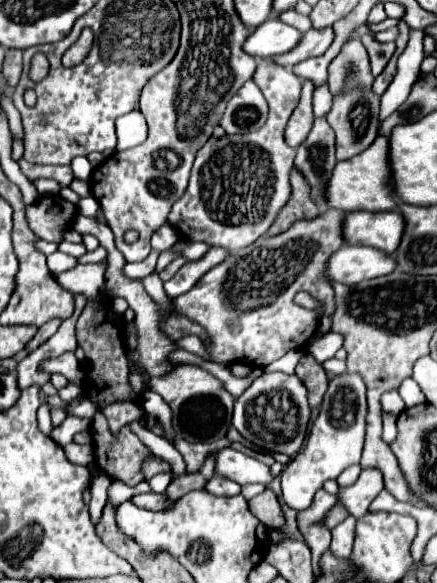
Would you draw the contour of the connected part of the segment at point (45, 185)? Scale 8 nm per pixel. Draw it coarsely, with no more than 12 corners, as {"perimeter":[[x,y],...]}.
{"perimeter":[[53,179],[33,180],[39,194],[58,193],[61,186]]}

